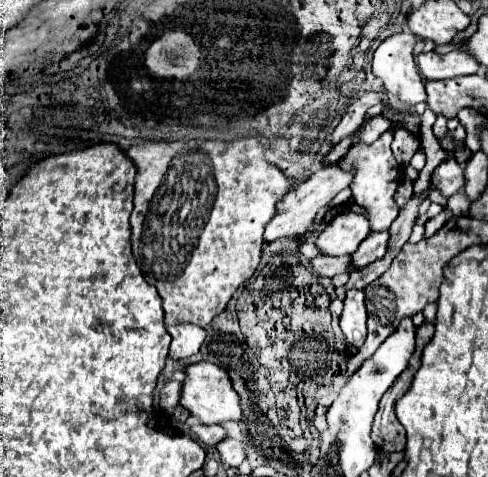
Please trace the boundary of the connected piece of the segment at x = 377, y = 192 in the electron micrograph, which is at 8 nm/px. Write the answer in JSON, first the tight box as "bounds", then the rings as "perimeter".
{"bounds":[339,131,401,233],"perimeter":[[[385,131],[373,145],[353,145],[347,155],[339,161],[339,167],[343,167],[343,171],[353,173],[353,183],[349,185],[349,189],[353,193],[353,201],[365,209],[365,217],[371,223],[371,233],[385,231],[399,215],[399,207],[395,205],[393,195],[401,183],[401,165],[397,165],[397,161],[393,159],[391,139],[391,131]]]}

